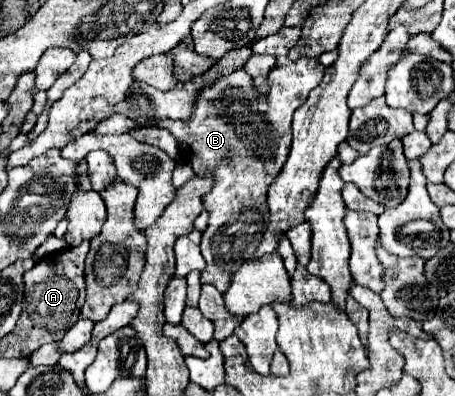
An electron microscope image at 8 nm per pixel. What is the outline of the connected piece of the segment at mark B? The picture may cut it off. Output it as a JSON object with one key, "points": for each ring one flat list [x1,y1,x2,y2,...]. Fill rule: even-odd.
{"points":[[283,25,277,33,267,35,259,39,257,43,253,43,254,54,271,55,279,63,277,69,269,73,269,85,271,85,269,95,257,93,257,89,253,87,253,79,245,71,235,71,231,75,221,77,217,83,213,83,211,87,199,93,199,99,193,109,195,115,187,123,183,121,161,121,159,123,159,127,175,135,179,149,185,153,193,171,199,177,211,175,215,181,213,191,203,197,205,211,209,213,209,225,201,239,201,255,207,261,207,267,201,273,201,283,211,283,221,293,227,291,231,273,235,273,235,269,239,269,243,261,249,261,253,257,263,237,263,231,267,225,267,187,271,185,271,181,275,181,275,177,281,173,287,161,287,155,291,149,291,117,295,109,303,105,303,101,309,97,309,91,315,89,315,85,319,85,325,73,325,67,321,65,319,59,309,59,309,57,297,59,297,61,287,59,287,51,297,43,299,33,301,33,299,27]]}

